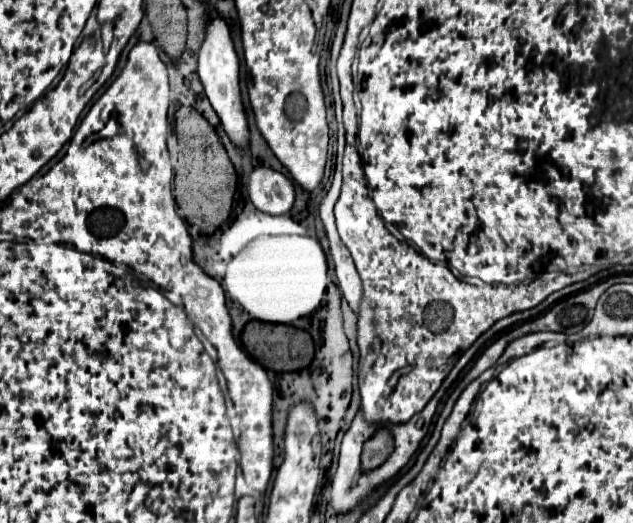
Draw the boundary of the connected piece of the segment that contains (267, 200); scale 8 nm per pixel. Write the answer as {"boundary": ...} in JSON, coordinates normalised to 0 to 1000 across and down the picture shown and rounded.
{"boundary":[[[403,321],[390,344],[397,386],[419,409],[453,409],[466,386],[466,352],[460,340],[428,321]]]}

